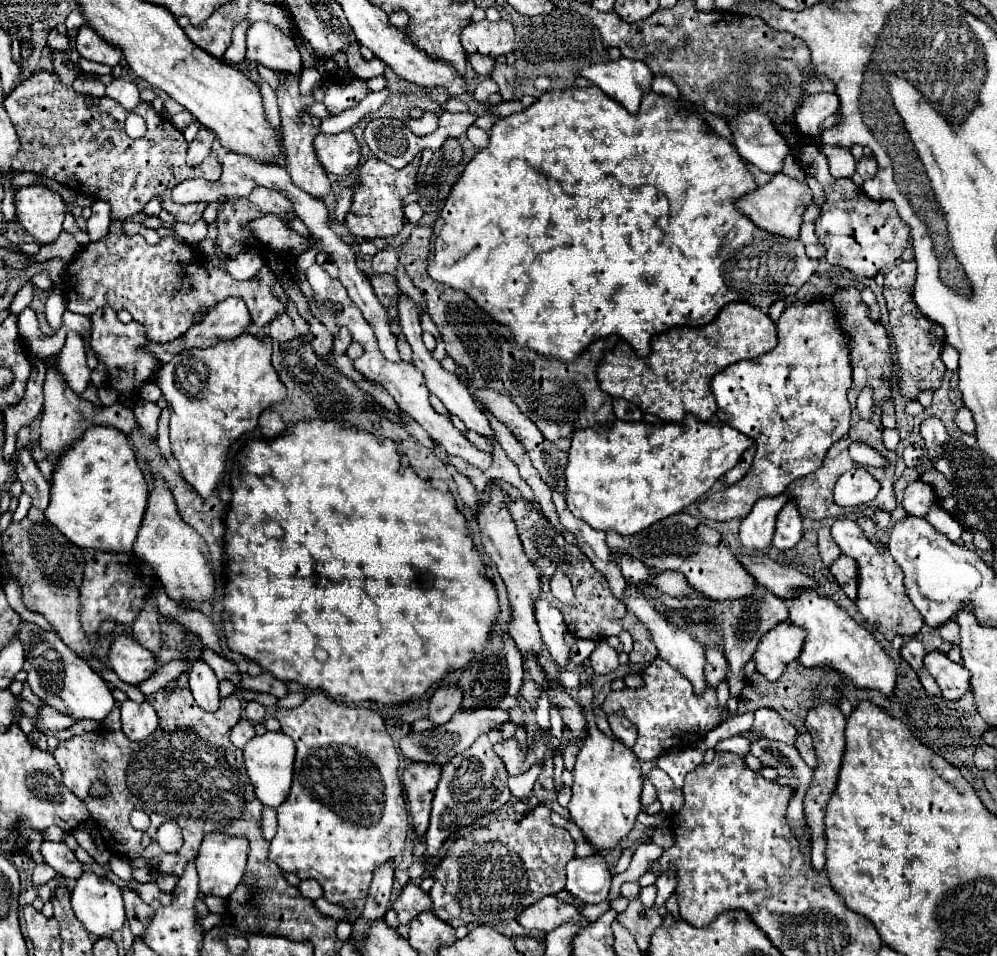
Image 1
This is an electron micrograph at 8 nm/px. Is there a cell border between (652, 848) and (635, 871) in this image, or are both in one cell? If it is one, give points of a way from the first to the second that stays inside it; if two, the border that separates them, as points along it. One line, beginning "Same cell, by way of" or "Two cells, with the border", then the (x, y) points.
Same cell, by way of (641, 858)

